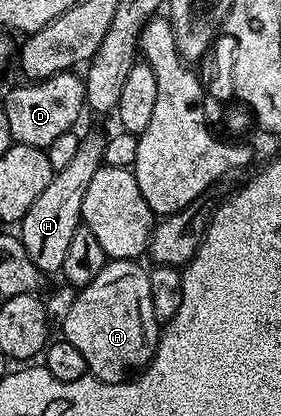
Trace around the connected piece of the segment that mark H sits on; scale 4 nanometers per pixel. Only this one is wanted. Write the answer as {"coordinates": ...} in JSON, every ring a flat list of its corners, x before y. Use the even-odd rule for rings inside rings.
{"coordinates":[[83,133,77,155,73,155,73,163,69,167,61,167,52,176,49,187,37,195,33,207,25,211,21,228,21,240,25,251,33,259,33,263,44,275,58,274,65,263,65,250,69,248,69,242,73,235,81,227,83,216,81,215,81,203,85,195,85,187,89,187,89,179,97,175,100,165,104,164,103,152,107,146,107,137,99,133]]}

